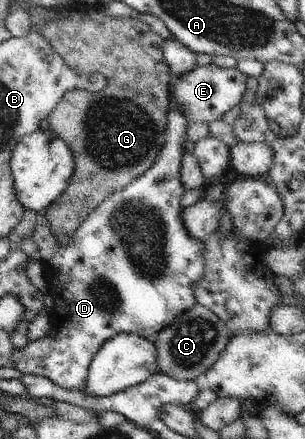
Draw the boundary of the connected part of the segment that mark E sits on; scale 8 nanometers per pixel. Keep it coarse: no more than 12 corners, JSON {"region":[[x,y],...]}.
{"region":[[214,63],[171,80],[170,106],[209,124],[239,106],[247,75]]}

